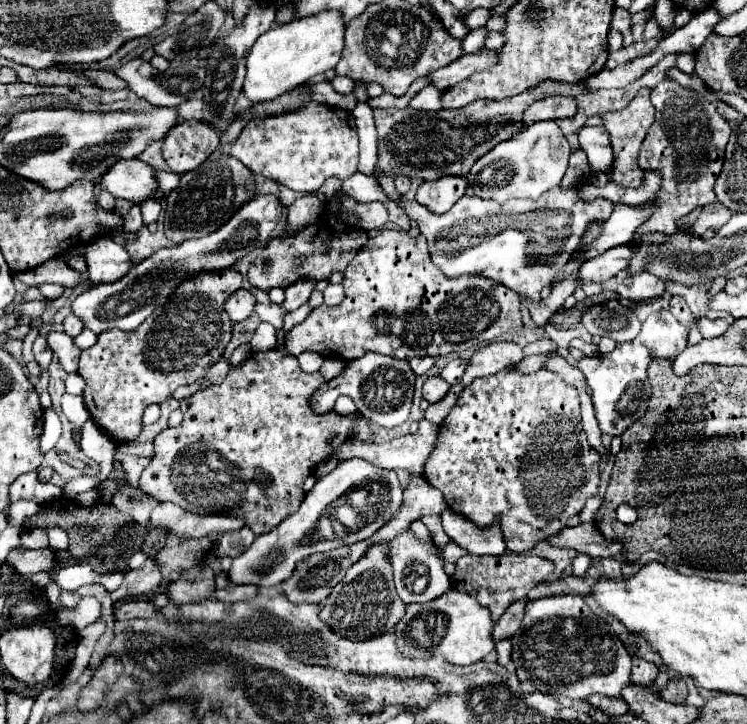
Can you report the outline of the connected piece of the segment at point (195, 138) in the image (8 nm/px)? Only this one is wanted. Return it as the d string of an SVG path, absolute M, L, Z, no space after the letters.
M189 119L171 127L163 143L163 157L173 173L197 169L219 145L219 133L203 121Z

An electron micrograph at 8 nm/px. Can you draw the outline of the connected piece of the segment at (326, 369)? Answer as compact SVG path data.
M325 357L323 359L323 365L321 365L321 373L323 373L323 379L325 381L331 381L333 377L341 375L341 371L345 369L345 363L341 359L331 359L331 357Z

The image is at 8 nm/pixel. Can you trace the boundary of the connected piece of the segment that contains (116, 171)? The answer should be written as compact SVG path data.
M133 157L133 159L117 159L101 177L99 189L109 191L113 197L123 197L133 203L141 203L149 199L155 191L155 179L151 167Z

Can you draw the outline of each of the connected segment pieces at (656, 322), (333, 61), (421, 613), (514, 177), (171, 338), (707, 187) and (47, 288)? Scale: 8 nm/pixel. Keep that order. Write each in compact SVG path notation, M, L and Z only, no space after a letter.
M657 311L649 315L635 341L619 343L611 353L597 357L583 357L577 361L577 369L587 377L593 391L595 417L603 435L619 437L629 425L633 425L647 409L651 385L647 379L647 365L655 357L675 357L687 347L687 327L681 325L669 311Z
M317 13L317 15L295 19L287 25L275 25L267 33L259 35L259 39L255 41L255 45L251 47L251 51L247 55L247 75L245 75L245 83L243 83L243 95L251 103L273 101L273 99L281 97L283 93L289 93L295 87L307 83L313 75L333 69L341 57L343 35L345 35L345 23L341 21L341 13Z
M447 589L437 601L425 605L407 605L405 617L395 625L397 649L407 659L431 659L443 657L453 665L473 665L481 661L489 651L495 649L491 639L493 621L489 609L473 601L467 593L457 589Z
M555 121L529 125L521 135L501 141L481 159L477 159L477 195L507 203L511 199L539 199L545 191L557 187L569 165L569 143Z
M223 269L217 273L199 273L193 281L185 281L185 285L177 287L169 305L157 307L151 317L135 331L105 331L97 337L97 343L91 349L81 351L79 359L79 375L85 379L85 407L91 413L93 421L115 441L115 443L131 443L143 431L143 411L151 403L163 403L173 395L173 391L181 385L191 385L205 377L209 367L223 355L231 339L233 323L229 321L223 303L229 295L233 295L243 285L241 273L235 269Z
M663 79L651 91L651 103L655 107L655 123L645 135L637 163L641 169L659 169L663 173L661 193L657 193L661 205L635 237L649 231L673 233L677 231L675 223L687 217L695 207L715 203L713 185L717 173L721 173L725 145L731 135L729 123L713 109L713 103L697 97L693 89L685 89L675 81Z
M39 285L39 291L41 291L41 295L47 299L47 301L57 301L61 295L63 295L63 287L61 285Z

